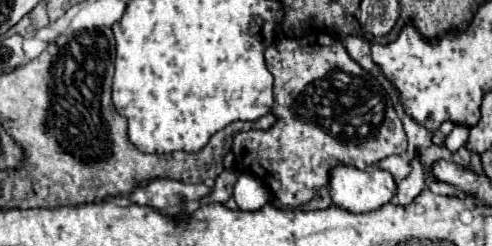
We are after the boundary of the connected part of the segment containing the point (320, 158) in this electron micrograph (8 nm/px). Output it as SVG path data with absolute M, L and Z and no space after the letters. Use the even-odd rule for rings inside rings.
M314 34L298 40L282 38L278 44L266 50L266 66L274 76L272 114L276 116L276 122L270 130L238 132L234 136L232 152L236 168L256 176L284 206L296 208L308 202L318 188L328 184L328 172L336 164L352 164L354 168L366 170L392 154L406 152L408 142L402 122L378 116L380 112L394 112L388 92L370 72L360 68L360 64L356 64L348 52L344 52L338 38L332 38L330 34Z

